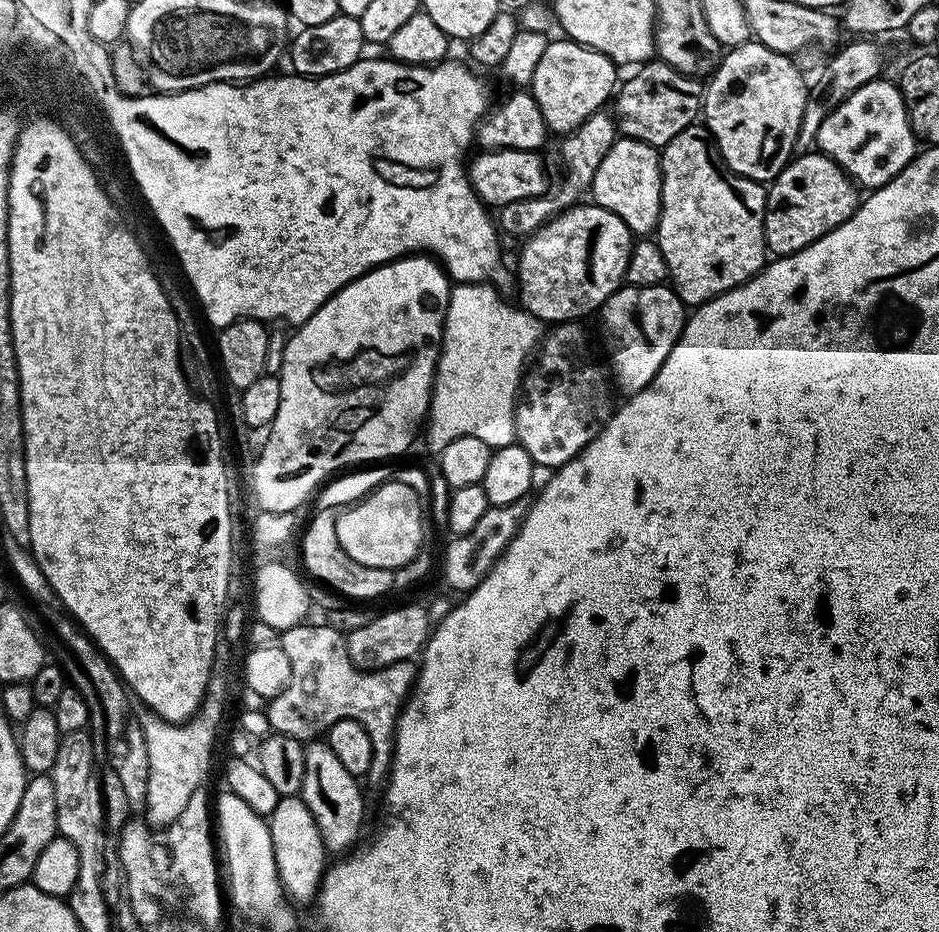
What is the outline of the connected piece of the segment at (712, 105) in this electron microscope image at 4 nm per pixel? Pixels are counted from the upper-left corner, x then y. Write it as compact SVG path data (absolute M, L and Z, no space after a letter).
M755 42L727 49L721 55L720 63L702 92L702 124L712 136L724 165L731 172L751 180L771 182L792 160L797 151L796 139L808 97L809 85L806 80L804 84L804 78L805 73L797 67L792 56L783 56Z

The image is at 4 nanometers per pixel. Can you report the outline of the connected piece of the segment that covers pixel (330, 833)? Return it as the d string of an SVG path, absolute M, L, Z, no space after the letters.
M312 742L305 747L302 799L306 806L310 806L314 822L318 822L318 830L329 853L347 853L361 839L360 823L364 820L364 796L360 793L360 784L361 781L352 776L346 766L342 766L342 761L335 756L334 750L330 750L326 742Z

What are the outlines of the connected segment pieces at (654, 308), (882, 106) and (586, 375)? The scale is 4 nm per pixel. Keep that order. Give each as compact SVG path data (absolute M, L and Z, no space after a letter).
M664 284L645 288L621 286L598 309L599 316L611 379L617 389L620 387L624 394L631 394L644 389L656 377L662 362L666 362L684 330L686 306L673 289Z
M884 79L871 80L866 82L866 86L854 90L854 94L846 97L828 115L826 122L822 122L822 126L816 135L815 147L821 153L829 156L846 173L849 179L855 181L864 190L875 190L884 184L889 184L918 155L918 141L916 135L912 133L899 87L893 81L891 84L890 81Z
M560 322L553 327L556 329L549 336L547 333L543 337L535 353L534 363L527 369L518 393L516 443L523 446L526 454L530 454L533 464L541 469L555 470L574 459L604 429L604 425L608 423L614 411L613 389L610 387L609 377L603 367L600 369L592 361L592 352L588 349L588 336L579 328L580 326L576 322Z

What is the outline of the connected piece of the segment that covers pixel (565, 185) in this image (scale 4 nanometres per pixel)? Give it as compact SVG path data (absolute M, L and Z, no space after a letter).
M604 110L595 112L593 116L586 118L586 122L582 122L582 126L578 126L561 139L564 140L560 144L560 152L564 155L564 181L557 188L555 185L538 198L510 202L505 208L499 209L498 224L503 231L505 228L512 236L527 238L537 232L547 220L573 207L583 197L580 195L583 192L585 195L591 189L594 174L598 170L598 166L602 166L602 158L610 150L612 143L618 139L616 121L609 113L608 116L606 113L607 111Z

